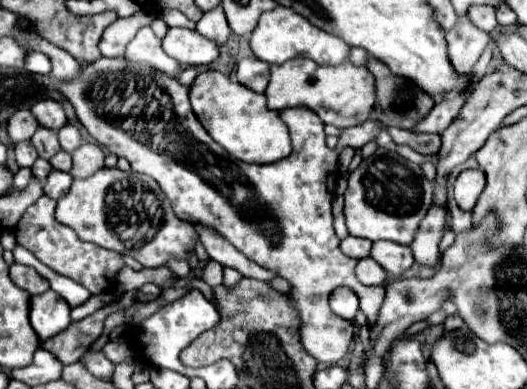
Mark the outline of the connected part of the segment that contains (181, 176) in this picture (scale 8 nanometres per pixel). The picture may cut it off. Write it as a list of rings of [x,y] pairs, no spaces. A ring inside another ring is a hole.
[[[102,57],[96,63],[82,63],[80,65],[80,77],[76,81],[62,83],[62,93],[64,97],[72,103],[76,109],[78,121],[88,129],[88,133],[96,139],[96,143],[106,149],[108,153],[114,153],[118,157],[124,157],[130,161],[132,171],[136,173],[146,173],[154,177],[154,181],[160,185],[160,189],[166,193],[166,197],[172,203],[174,213],[180,219],[186,221],[198,221],[202,225],[212,227],[216,233],[220,233],[224,239],[228,239],[240,253],[244,253],[250,261],[256,265],[274,271],[278,277],[284,277],[290,283],[290,299],[294,301],[294,311],[300,321],[300,341],[302,347],[322,365],[334,365],[340,361],[348,345],[353,339],[354,324],[338,317],[332,313],[328,305],[330,291],[344,285],[354,289],[354,293],[360,299],[360,309],[366,313],[368,323],[374,325],[376,313],[384,301],[384,287],[374,285],[366,287],[358,281],[354,267],[356,261],[346,257],[338,243],[340,239],[334,233],[332,227],[332,199],[334,199],[334,185],[336,185],[336,175],[338,175],[338,153],[342,147],[362,147],[368,141],[374,141],[380,133],[380,125],[374,119],[366,119],[366,123],[352,127],[349,137],[341,137],[336,149],[328,149],[324,141],[324,123],[316,113],[312,113],[306,107],[292,107],[284,109],[278,115],[286,123],[290,137],[292,137],[292,155],[284,157],[278,163],[270,165],[250,165],[236,161],[226,155],[226,151],[212,141],[208,131],[198,123],[198,119],[192,113],[190,101],[188,101],[188,87],[180,85],[178,79],[164,75],[148,65],[136,65],[128,63],[122,57],[120,59],[106,59]],[[126,97],[138,97],[138,103],[134,105],[132,113],[124,113],[124,99]],[[146,97],[170,97],[170,109],[166,103],[154,103],[148,107],[146,113]]]

